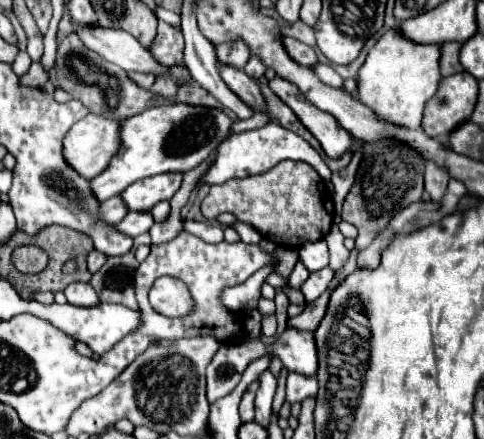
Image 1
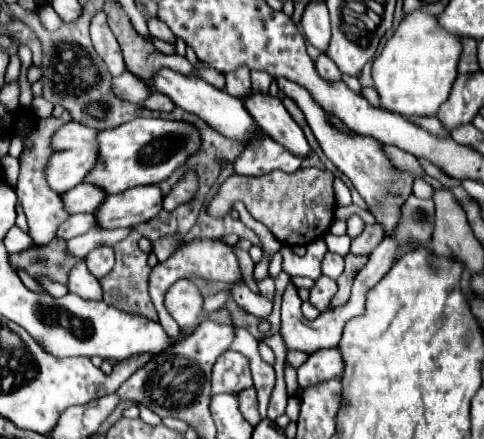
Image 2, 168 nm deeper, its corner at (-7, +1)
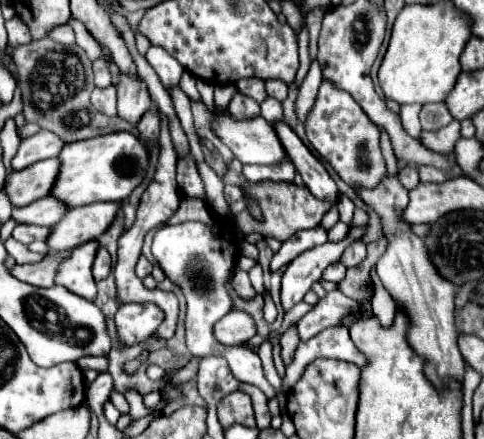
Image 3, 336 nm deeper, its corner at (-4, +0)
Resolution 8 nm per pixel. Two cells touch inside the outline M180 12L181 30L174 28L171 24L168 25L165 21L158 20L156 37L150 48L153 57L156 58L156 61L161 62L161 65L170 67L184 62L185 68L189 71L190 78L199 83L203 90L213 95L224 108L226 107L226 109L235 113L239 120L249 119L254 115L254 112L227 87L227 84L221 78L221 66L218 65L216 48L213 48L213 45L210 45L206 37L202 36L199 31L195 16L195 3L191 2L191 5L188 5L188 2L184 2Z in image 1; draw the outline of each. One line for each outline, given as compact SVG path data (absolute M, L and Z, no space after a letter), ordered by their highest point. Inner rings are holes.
M184 2L180 12L181 32L184 38L183 62L185 63L185 68L189 71L190 78L199 83L203 90L206 90L206 92L213 95L224 108L226 107L226 109L235 113L239 120L249 119L254 115L254 112L248 105L245 105L245 102L241 101L229 87L227 87L227 84L225 84L225 81L221 78L221 66L218 65L216 48L213 48L213 45L210 45L209 41L206 40L206 37L202 36L199 31L195 16L195 3L191 2L191 5L188 5L188 2Z
M158 20L155 40L153 40L150 52L161 65L176 66L183 62L184 38L181 30L174 28L165 21Z

